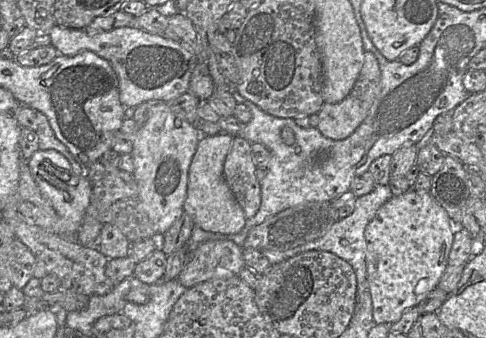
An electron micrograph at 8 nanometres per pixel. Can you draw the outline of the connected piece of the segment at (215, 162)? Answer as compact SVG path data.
M220 132L216 135L200 136L192 158L187 182L187 193L183 210L201 229L224 235L236 234L244 227L246 217L225 181L223 169L226 155L231 147L233 135Z

